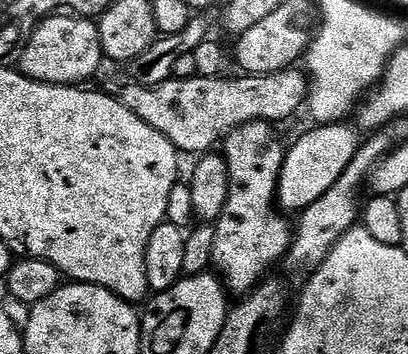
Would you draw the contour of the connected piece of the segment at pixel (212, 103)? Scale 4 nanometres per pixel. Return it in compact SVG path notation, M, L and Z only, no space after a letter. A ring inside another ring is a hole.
M300 67L284 68L271 74L237 74L234 80L221 76L195 75L186 80L170 78L158 84L121 85L113 80L107 87L108 95L121 101L135 118L143 118L151 130L159 130L163 138L170 140L178 153L193 152L205 154L221 135L237 128L240 124L254 120L274 122L289 120L301 104L306 103L308 95L307 78L301 74Z

